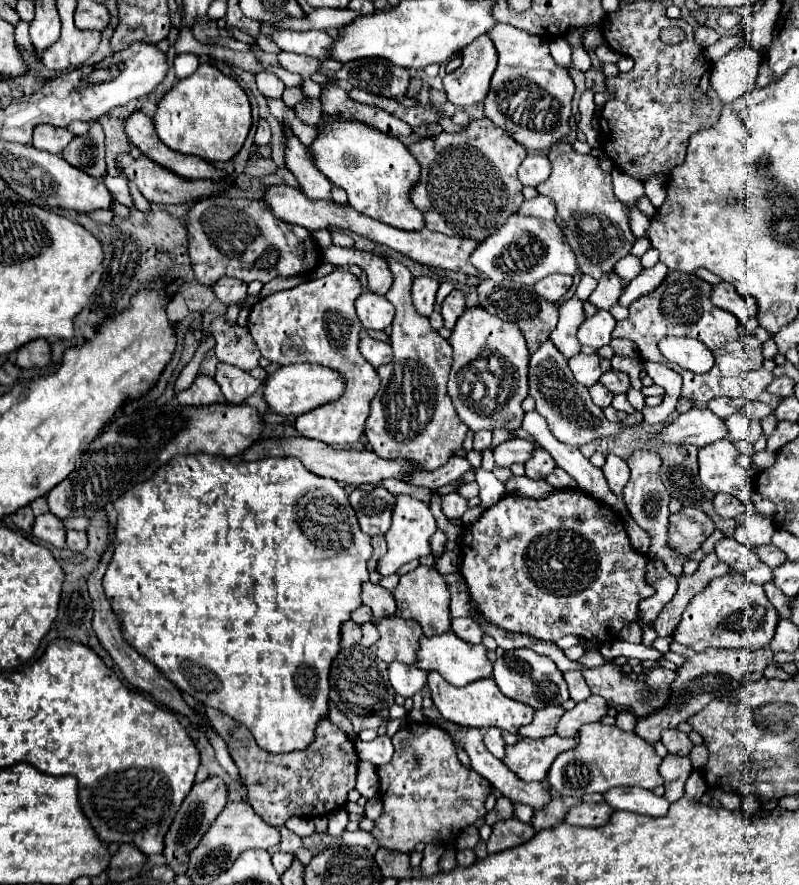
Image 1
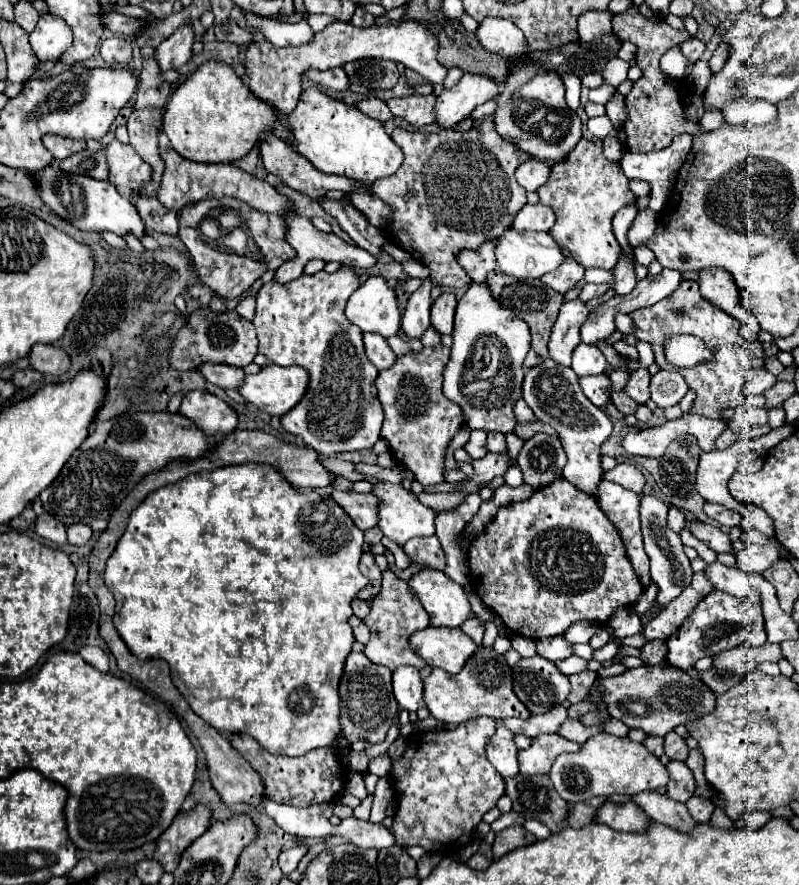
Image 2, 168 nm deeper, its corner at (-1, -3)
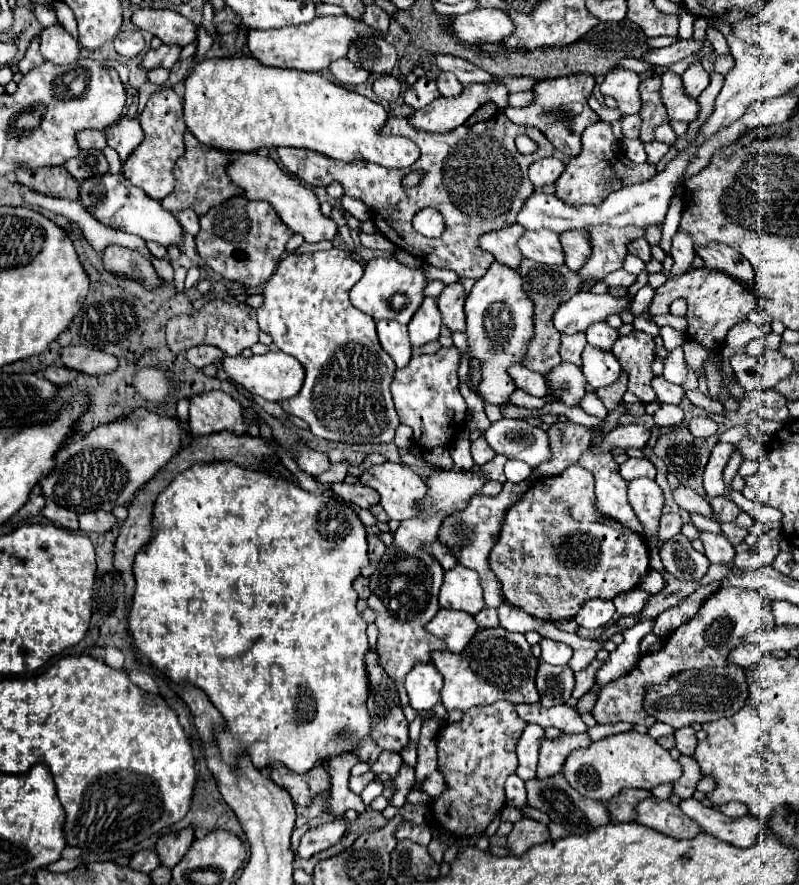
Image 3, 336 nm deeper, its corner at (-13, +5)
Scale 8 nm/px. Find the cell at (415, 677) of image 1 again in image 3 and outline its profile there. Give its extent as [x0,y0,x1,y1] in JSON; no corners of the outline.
[405,662,443,710]

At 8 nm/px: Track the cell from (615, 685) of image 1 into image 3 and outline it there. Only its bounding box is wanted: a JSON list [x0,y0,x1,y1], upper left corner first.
[645,666,749,728]

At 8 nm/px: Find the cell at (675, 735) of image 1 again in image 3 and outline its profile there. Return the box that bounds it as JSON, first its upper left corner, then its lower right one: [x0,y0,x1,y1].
[675,726,697,756]

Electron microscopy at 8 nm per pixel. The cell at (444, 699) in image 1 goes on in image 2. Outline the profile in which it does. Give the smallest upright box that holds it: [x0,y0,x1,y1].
[423,650,529,724]

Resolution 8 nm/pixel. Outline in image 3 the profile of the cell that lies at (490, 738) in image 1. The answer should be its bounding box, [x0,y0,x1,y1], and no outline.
[517,724,545,780]

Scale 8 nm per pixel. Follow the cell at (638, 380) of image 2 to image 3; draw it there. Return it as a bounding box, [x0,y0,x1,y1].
[653,376,685,404]

